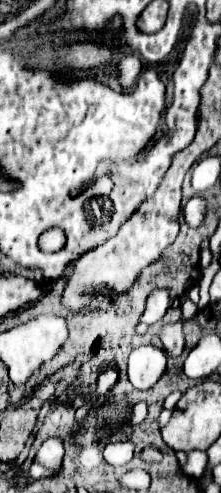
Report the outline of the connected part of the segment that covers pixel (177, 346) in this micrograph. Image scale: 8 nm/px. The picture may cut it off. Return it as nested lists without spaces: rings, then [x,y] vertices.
[[[171,324],[171,326],[165,326],[161,330],[161,342],[165,346],[165,350],[171,354],[171,356],[179,356],[183,352],[183,332],[181,332],[181,326],[179,324]]]

